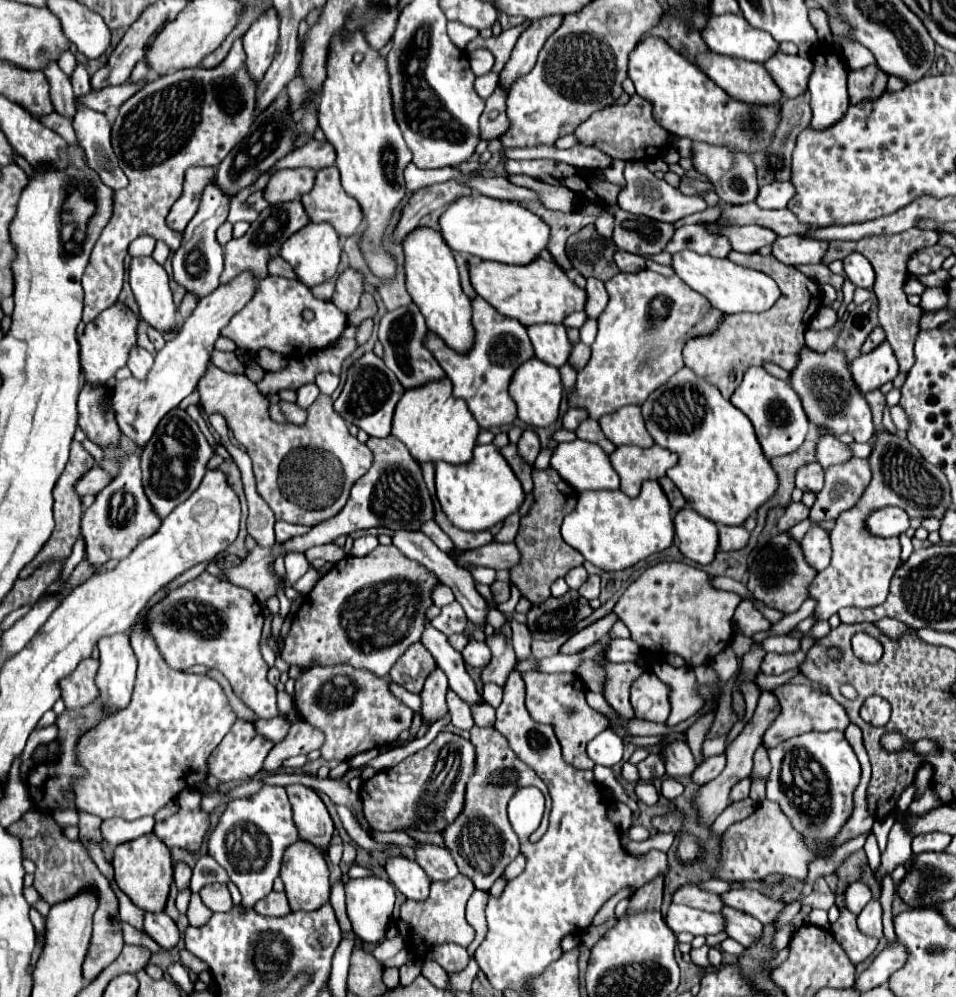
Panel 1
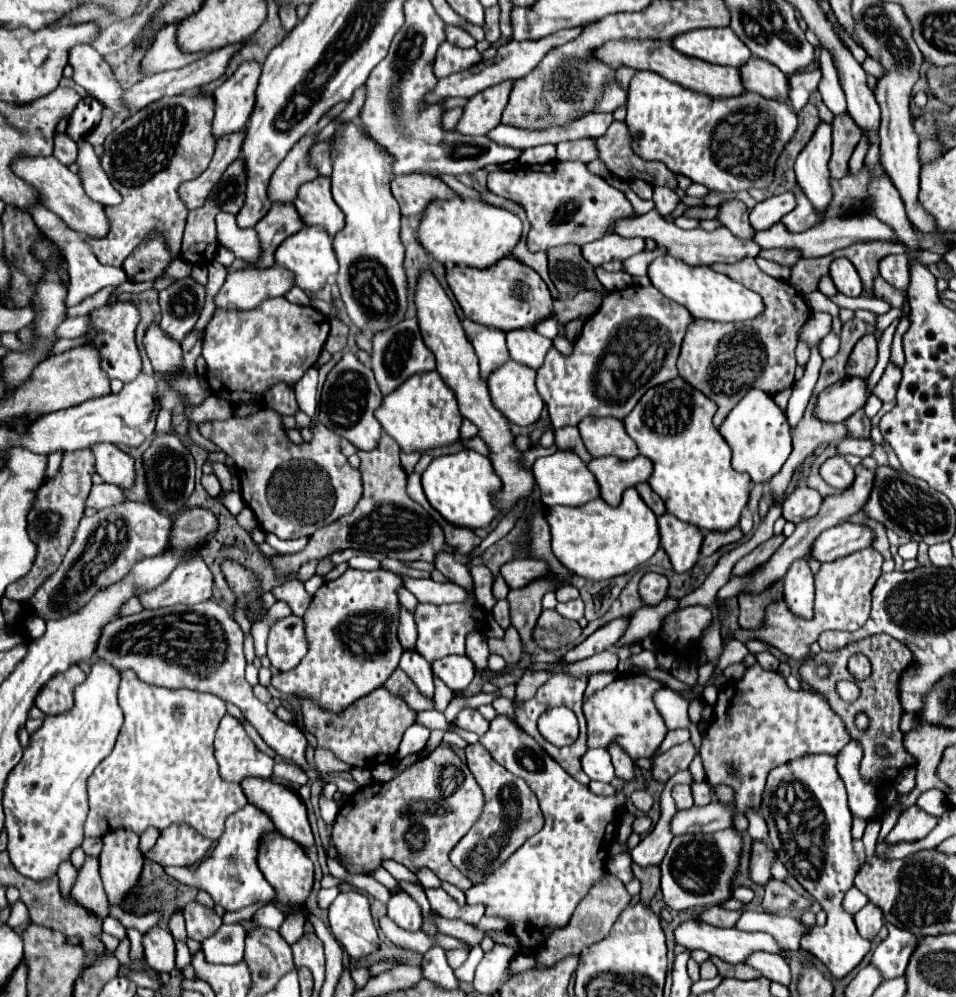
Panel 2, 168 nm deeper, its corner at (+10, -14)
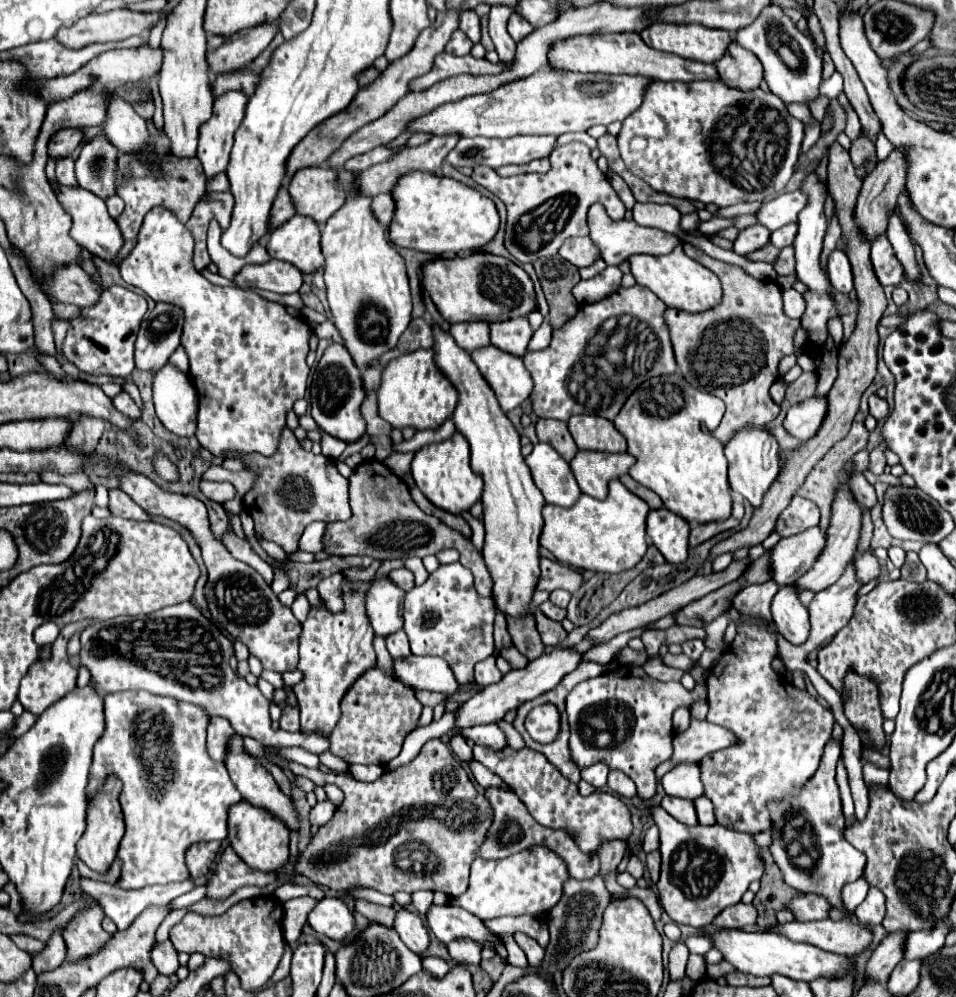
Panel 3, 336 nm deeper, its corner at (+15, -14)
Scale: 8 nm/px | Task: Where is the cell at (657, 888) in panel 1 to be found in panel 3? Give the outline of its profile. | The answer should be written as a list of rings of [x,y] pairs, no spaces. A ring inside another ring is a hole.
[[[652,852],[652,854],[648,854],[648,858],[646,858],[646,868],[650,870],[652,882],[656,884],[656,880],[658,880],[658,874],[660,874],[660,856],[658,856],[658,852]]]

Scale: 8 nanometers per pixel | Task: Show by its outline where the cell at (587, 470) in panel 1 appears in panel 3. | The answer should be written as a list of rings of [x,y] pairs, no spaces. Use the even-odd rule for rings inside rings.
[[[536,444],[526,456],[532,480],[542,492],[546,504],[572,506],[580,498],[580,488],[564,458],[560,458],[548,444]]]

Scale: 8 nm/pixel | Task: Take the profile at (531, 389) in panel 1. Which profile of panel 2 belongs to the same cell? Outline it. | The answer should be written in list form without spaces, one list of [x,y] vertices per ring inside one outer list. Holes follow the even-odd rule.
[[[513,360],[489,376],[491,400],[511,424],[533,426],[539,422],[545,404],[535,388],[535,376],[535,370]]]

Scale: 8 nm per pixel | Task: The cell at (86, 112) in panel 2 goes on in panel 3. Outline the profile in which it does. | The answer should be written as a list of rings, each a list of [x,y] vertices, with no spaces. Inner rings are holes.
[[[78,128],[60,130],[52,136],[52,140],[48,144],[48,158],[60,160],[64,156],[70,156],[80,142],[82,142],[82,132]]]

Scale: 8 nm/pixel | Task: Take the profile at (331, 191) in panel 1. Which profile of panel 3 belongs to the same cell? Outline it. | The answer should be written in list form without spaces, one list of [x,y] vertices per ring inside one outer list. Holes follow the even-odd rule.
[[[310,166],[292,176],[288,190],[298,214],[324,224],[344,204],[344,192],[336,188],[336,172],[328,166]]]

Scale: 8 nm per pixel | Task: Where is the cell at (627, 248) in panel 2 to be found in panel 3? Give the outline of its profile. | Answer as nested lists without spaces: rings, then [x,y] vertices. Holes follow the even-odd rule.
[[[568,238],[558,254],[568,260],[570,264],[574,264],[576,268],[582,268],[582,266],[590,266],[594,264],[594,260],[600,258],[600,252],[596,250],[596,246],[592,244],[590,238]]]

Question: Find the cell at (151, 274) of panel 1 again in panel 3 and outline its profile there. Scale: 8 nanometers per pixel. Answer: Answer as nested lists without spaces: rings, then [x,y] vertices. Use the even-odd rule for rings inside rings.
[[[166,364],[154,374],[156,416],[172,434],[188,438],[196,432],[196,392],[190,378]]]

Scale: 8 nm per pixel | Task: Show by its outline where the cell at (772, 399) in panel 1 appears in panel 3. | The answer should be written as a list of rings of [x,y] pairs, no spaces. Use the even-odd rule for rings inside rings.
[[[742,428],[736,432],[736,436],[724,446],[724,454],[728,458],[728,482],[734,492],[740,492],[752,508],[760,508],[762,496],[770,488],[772,480],[778,476],[778,444],[776,440],[764,430],[764,428]]]

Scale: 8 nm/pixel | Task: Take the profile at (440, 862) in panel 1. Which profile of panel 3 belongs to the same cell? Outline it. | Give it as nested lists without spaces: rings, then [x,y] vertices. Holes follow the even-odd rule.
[[[432,906],[428,912],[428,926],[434,932],[438,940],[444,944],[456,940],[456,938],[470,938],[476,942],[492,942],[496,954],[507,961],[507,950],[504,944],[500,944],[498,934],[494,934],[480,918],[474,914],[458,908],[458,906]]]

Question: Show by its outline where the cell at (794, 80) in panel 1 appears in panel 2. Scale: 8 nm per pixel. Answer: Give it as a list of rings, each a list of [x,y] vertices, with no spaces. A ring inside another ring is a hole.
[[[753,56],[753,60],[741,66],[739,72],[749,92],[757,92],[771,100],[785,100],[789,104],[789,80],[785,80],[785,74],[779,68],[773,68],[767,60]]]

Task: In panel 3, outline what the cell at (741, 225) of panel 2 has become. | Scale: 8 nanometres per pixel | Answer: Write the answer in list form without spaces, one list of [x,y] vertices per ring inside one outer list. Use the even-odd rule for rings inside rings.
[[[752,226],[752,228],[746,228],[740,232],[738,240],[734,242],[734,252],[740,254],[740,256],[748,256],[752,254],[754,250],[758,248],[764,248],[768,242],[770,242],[770,230],[764,228],[764,226]]]

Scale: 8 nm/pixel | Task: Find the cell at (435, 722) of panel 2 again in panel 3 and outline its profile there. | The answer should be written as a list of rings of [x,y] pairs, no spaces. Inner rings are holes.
[[[456,734],[456,736],[452,738],[450,748],[452,748],[452,752],[454,752],[462,762],[470,762],[470,760],[472,760],[472,748],[466,744],[466,740],[464,740],[460,734]]]

